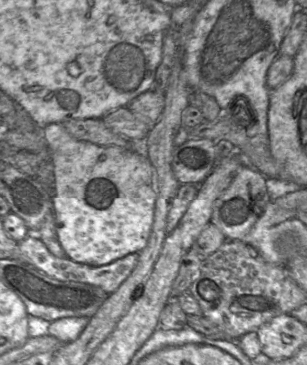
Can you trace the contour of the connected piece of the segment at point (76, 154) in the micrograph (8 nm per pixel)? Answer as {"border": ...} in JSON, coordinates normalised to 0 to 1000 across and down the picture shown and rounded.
{"border":[[[169,337],[140,348],[143,378],[153,392],[176,471],[176,589],[182,597],[182,636],[192,666],[221,710],[290,729],[342,729],[430,693],[453,693],[479,668],[495,630],[511,545],[508,488],[495,452],[472,422],[430,408],[384,400],[326,400],[290,386],[231,373],[195,337]]]}

